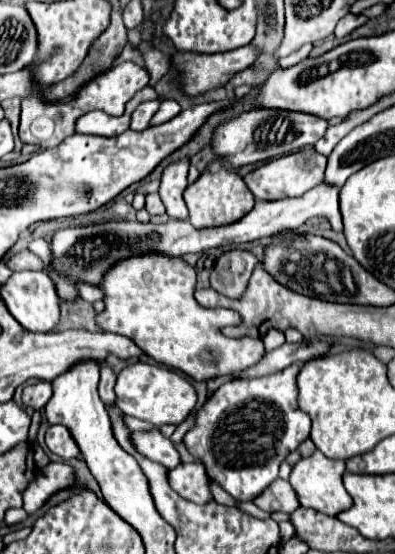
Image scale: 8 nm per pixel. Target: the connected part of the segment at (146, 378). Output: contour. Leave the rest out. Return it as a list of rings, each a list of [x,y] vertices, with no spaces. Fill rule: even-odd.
[[[137,362],[133,366],[127,366],[119,376],[115,384],[117,394],[117,408],[129,416],[135,416],[139,420],[145,420],[153,426],[163,424],[175,424],[179,426],[197,406],[197,392],[195,388],[177,372],[157,366],[157,364],[145,364]]]

